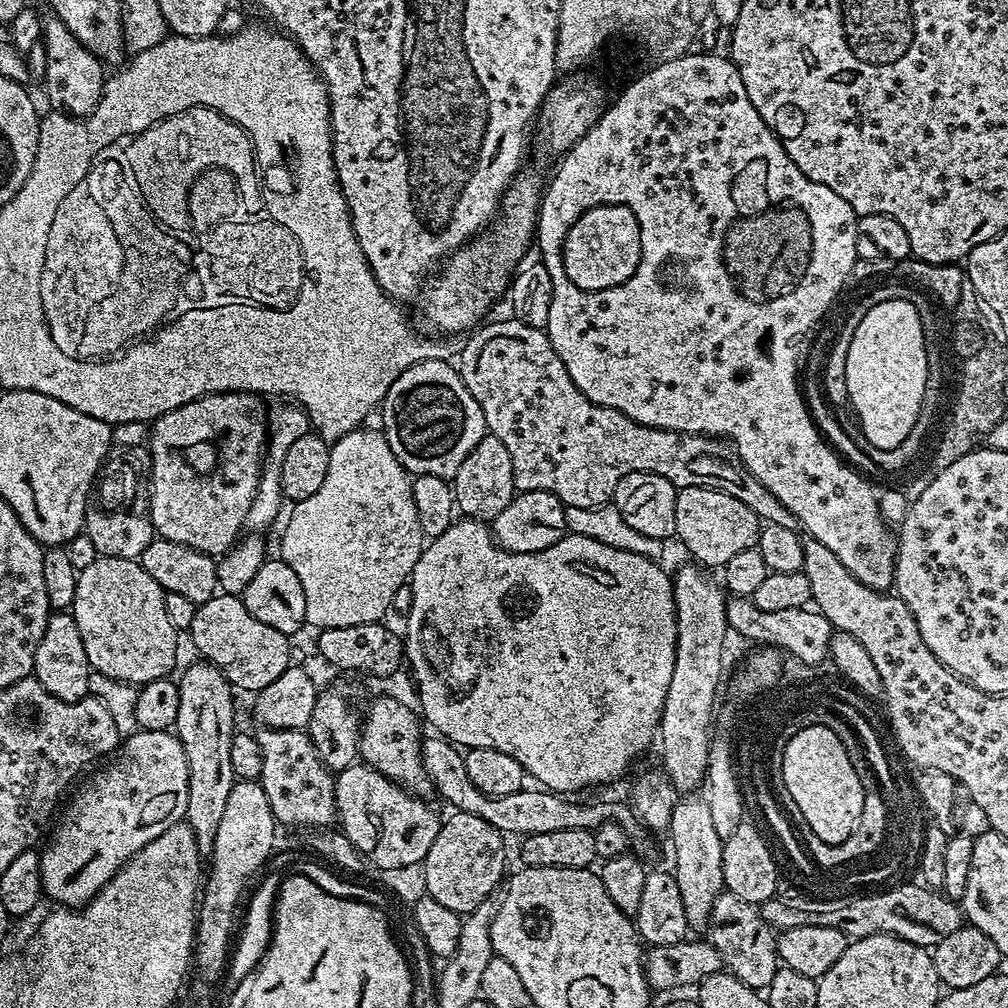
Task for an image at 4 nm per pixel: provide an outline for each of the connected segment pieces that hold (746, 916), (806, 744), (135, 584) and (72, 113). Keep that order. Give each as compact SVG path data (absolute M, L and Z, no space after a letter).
M721 892L720 897L712 904L706 936L720 952L723 967L742 982L746 982L746 986L766 990L770 982L774 982L774 974L778 967L777 933L763 920L757 905L742 902L742 898L738 898L738 894L733 892Z
M814 724L798 730L785 746L782 778L790 798L794 798L799 819L814 830L819 843L841 844L850 838L862 814L866 784L854 774L849 755L833 730Z
M97 556L86 570L78 573L70 611L78 622L78 634L82 634L82 646L86 646L86 658L93 672L101 672L106 674L106 678L133 686L143 686L169 675L168 671L176 664L178 633L174 626L170 626L164 593L164 589L150 578L150 574L146 574L146 570L142 570L137 561L126 558Z
M48 18L44 24L42 39L46 46L46 74L42 87L52 103L51 107L73 118L88 116L100 101L106 79L105 65L94 53L86 50L86 46L82 46L78 38L74 38L70 30L66 30L61 20Z

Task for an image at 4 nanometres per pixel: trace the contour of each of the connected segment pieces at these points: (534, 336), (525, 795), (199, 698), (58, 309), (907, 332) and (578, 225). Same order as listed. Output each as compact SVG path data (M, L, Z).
M496 318L492 322L493 324L485 323L483 326L477 327L467 337L469 340L465 339L463 341L458 357L458 371L462 382L466 386L466 390L470 390L474 402L478 402L478 406L482 410L485 429L494 438L498 438L498 442L502 442L502 446L506 446L506 450L510 453L510 462L514 462L514 482L516 483L517 493L546 490L550 494L557 496L567 507L582 506L583 508L593 508L611 501L618 482L622 482L622 478L626 478L626 474L634 474L635 472L658 474L662 478L666 478L666 482L670 482L677 490L682 488L717 488L719 492L725 492L734 498L738 498L738 502L746 502L746 506L750 506L750 510L754 510L754 514L760 517L761 521L777 524L778 526L786 526L787 528L797 527L794 514L790 514L790 510L786 510L786 506L782 506L778 502L778 498L774 498L774 494L770 494L770 490L766 490L766 486L762 486L762 482L758 482L748 472L743 463L733 455L729 445L723 439L714 436L699 436L693 432L675 432L674 430L651 428L645 424L634 422L634 418L630 418L618 410L610 410L606 406L598 406L594 402L590 402L590 398L586 398L586 394L582 394L582 390L578 390L578 386L574 386L570 374L566 374L566 366L562 362L562 358L558 358L558 354L554 350L554 346L550 342L545 329L526 326L522 321L515 318Z
M439 734L425 735L420 745L420 757L424 763L426 774L431 778L435 795L440 795L457 812L474 814L474 818L482 818L482 822L490 822L501 834L513 832L516 838L530 834L546 834L554 830L570 830L571 828L586 828L595 830L600 824L608 821L623 821L624 808L620 804L579 804L576 798L569 798L559 792L547 790L525 790L514 794L505 794L502 798L494 798L482 794L470 782L464 765L464 752L451 740L444 739Z
M207 662L199 663L190 665L180 678L178 677L180 693L178 694L178 714L174 734L180 739L186 750L186 766L188 767L188 794L184 820L194 834L194 842L201 857L208 858L211 857L214 850L214 838L218 838L218 822L222 822L222 814L226 810L230 790L237 782L230 750L232 740L237 739L238 730L236 730L236 700L232 697L234 688L215 665Z
M114 146L103 148L93 160L86 178L70 190L66 198L62 198L60 216L56 216L56 224L51 224L52 240L48 240L48 264L44 264L44 308L48 308L48 320L52 320L52 336L56 336L56 344L64 348L64 352L72 352L72 356L92 356L92 352L105 352L115 348L118 352L127 347L124 340L129 336L139 335L141 338L155 333L161 327L168 313L168 305L175 295L177 283L182 282L185 270L186 257L182 246L184 240L179 235L161 230L160 226L152 220L150 202L146 200L144 192L140 192L140 184L130 180L122 168L122 164L114 158Z
M879 301L862 318L850 341L850 350L846 350L848 404L856 412L860 428L870 443L882 450L890 450L911 435L922 406L926 378L927 348L924 345L923 322L920 321L918 310L908 301Z
M598 205L586 211L567 232L563 268L579 289L597 292L622 284L635 274L641 259L640 228L632 210L623 205Z

